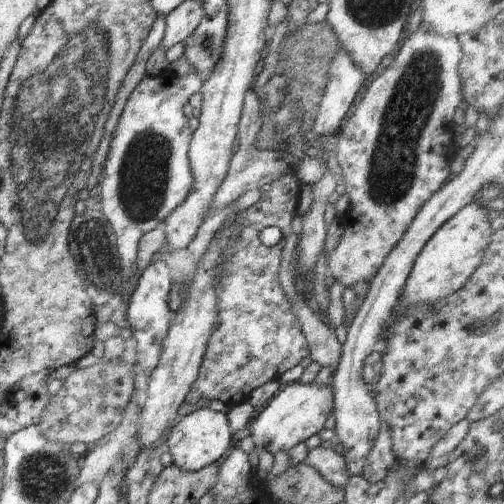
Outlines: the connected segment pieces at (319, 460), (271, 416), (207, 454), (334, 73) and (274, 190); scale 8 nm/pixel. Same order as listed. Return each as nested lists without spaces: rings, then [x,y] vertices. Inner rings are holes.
[[[317,446],[307,454],[304,462],[315,468],[332,486],[340,486],[344,489],[349,483],[350,474],[344,457],[330,448]]]
[[[290,382],[283,386],[258,416],[253,417],[246,433],[250,434],[255,446],[262,446],[270,454],[274,455],[280,450],[287,451],[300,442],[308,441],[312,435],[318,434],[324,428],[328,416],[333,414],[335,408],[333,400],[331,385]]]
[[[202,407],[178,419],[171,429],[165,447],[169,450],[174,465],[182,470],[194,472],[220,462],[228,454],[235,440],[226,414]]]
[[[341,48],[339,54],[331,61],[329,81],[325,93],[316,110],[313,130],[318,135],[331,137],[333,140],[342,128],[342,121],[348,116],[348,110],[364,85],[366,75],[356,66]]]
[[[292,172],[284,175],[273,183],[264,185],[261,200],[239,212],[236,216],[237,221],[241,224],[241,235],[234,246],[235,252],[228,257],[229,261],[225,263],[219,286],[216,288],[219,294],[219,322],[208,341],[198,376],[184,403],[196,406],[196,402],[200,402],[200,400],[216,399],[232,409],[241,402],[248,402],[250,393],[255,388],[262,386],[269,380],[279,379],[286,370],[294,368],[309,355],[306,337],[278,280],[280,264],[282,264],[282,250],[285,239],[292,233],[290,228],[292,220],[297,215],[301,188],[302,183],[297,173]],[[268,226],[280,228],[282,233],[280,242],[271,247],[262,244],[259,236],[260,231]]]

